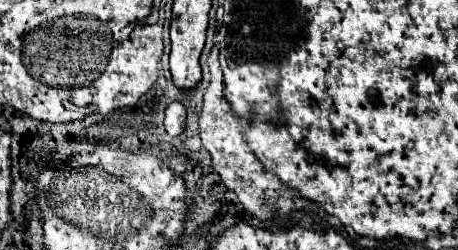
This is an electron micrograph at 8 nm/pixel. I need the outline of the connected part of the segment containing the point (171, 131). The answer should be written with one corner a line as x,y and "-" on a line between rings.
172,101
166,107
166,131
168,135
178,135
184,129
184,121
186,121
186,107
180,101

